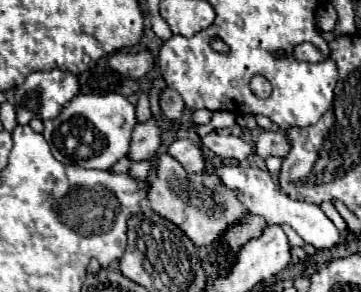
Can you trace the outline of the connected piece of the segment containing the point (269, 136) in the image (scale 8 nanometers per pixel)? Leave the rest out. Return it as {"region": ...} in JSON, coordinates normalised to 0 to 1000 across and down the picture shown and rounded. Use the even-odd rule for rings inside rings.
{"region":[[[731,449],[720,455],[709,483],[709,531],[737,545],[748,531],[759,538],[792,538],[798,531],[798,476],[787,469],[787,449]]]}

